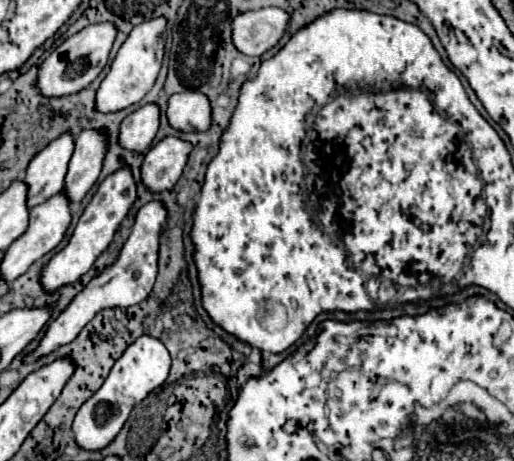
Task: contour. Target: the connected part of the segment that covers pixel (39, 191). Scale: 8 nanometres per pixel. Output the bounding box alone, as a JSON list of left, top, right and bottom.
[24,134,74,208]

